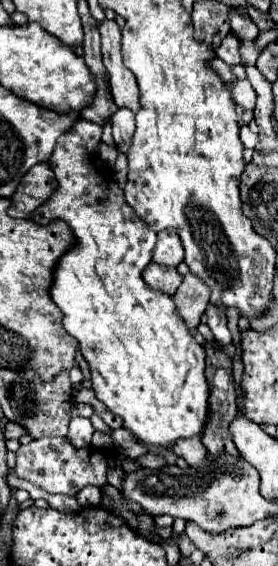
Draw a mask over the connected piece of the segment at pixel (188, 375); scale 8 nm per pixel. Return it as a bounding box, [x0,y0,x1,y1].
[32,120,210,448]

